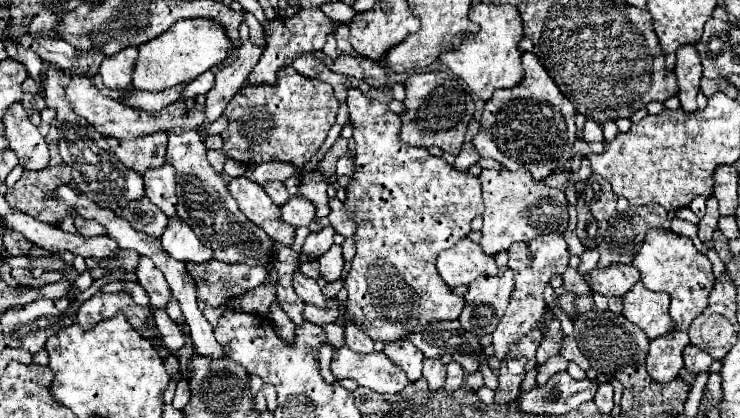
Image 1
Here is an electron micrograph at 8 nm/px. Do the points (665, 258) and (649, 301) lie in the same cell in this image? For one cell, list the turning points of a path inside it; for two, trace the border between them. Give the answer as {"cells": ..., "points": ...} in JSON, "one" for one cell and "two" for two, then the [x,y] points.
{"cells":"two","points":[[641,281],[648,290],[667,292],[670,295],[671,305],[669,305],[669,313],[674,323],[672,330]]}

